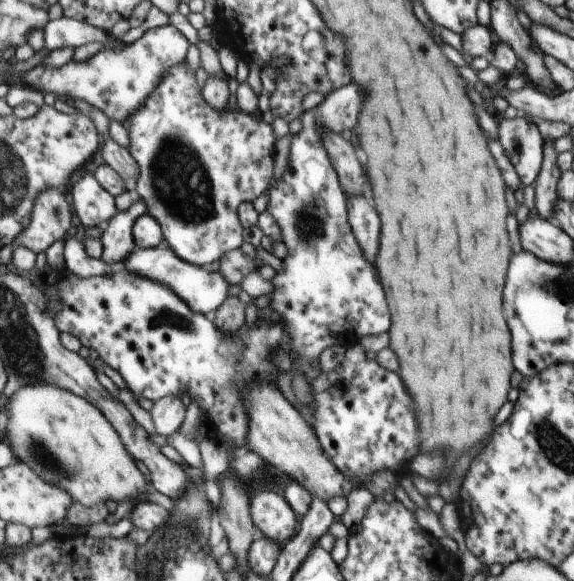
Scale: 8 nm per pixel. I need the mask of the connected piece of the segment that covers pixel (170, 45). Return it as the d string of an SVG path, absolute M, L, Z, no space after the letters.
M169 25L161 26L158 28L148 29L148 31L146 31L145 34L140 39L134 41L131 44L124 44L119 49L103 50L101 53L98 53L95 57L88 59L88 61L78 62L73 60L61 67L51 67L51 66L48 67L45 66L44 64L40 64L39 66L36 66L35 68L32 68L30 71L21 75L20 83L22 83L23 77L25 83L28 86L31 86L32 90L38 90L43 94L52 93L55 96L58 96L58 98L61 97L62 100L67 97L70 98L71 101L83 100L84 102L90 104L90 106L98 108L98 110L103 112L108 117L108 119L115 120L116 122L120 122L123 125L127 120L130 120L130 117L132 115L135 115L141 108L144 108L144 105L146 104L146 99L152 94L152 91L154 91L154 89L156 89L156 87L160 84L160 81L165 77L165 74L172 67L175 67L176 65L181 65L185 61L185 56L188 47L189 43L186 40L186 37L184 37L184 35L182 35L182 33L178 31L178 29L175 29L174 27Z

